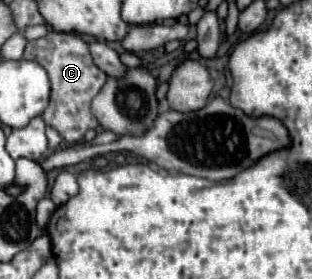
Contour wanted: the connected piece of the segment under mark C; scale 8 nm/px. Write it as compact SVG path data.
M48 31L46 37L30 41L26 45L24 59L40 63L50 77L50 85L52 85L50 105L42 113L42 119L46 125L54 127L68 143L78 143L80 139L84 139L84 133L88 129L96 129L98 121L94 119L94 115L90 111L90 103L92 103L94 95L98 95L98 91L104 87L108 77L104 71L100 71L94 65L90 47L80 35Z

